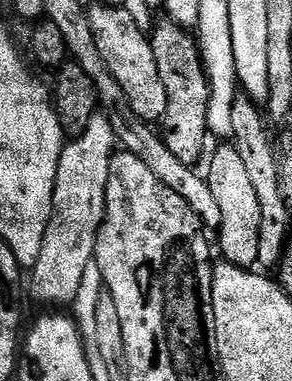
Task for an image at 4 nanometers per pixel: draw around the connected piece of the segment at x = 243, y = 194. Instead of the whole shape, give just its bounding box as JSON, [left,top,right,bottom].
[204,143,260,270]

